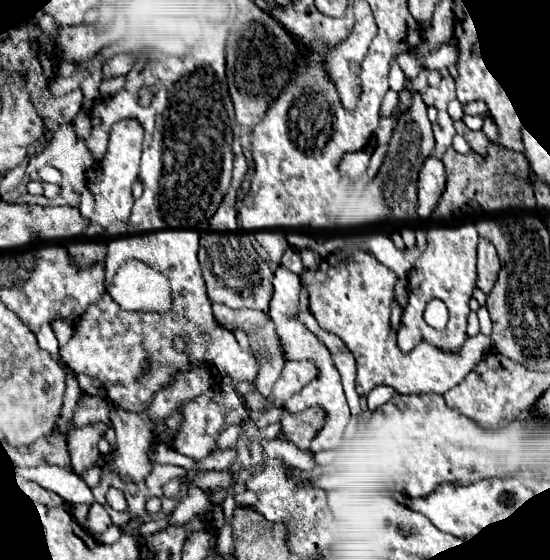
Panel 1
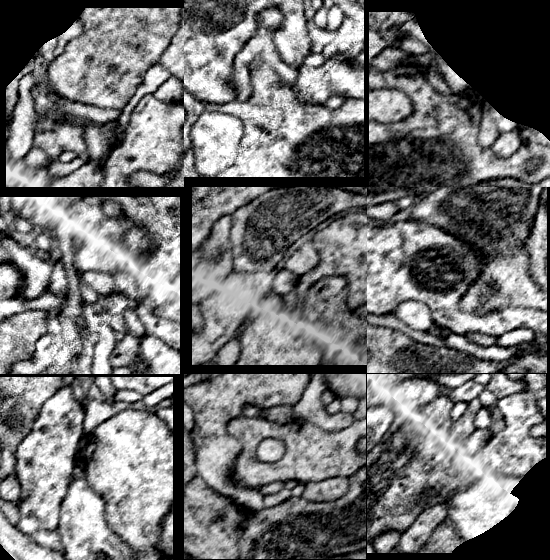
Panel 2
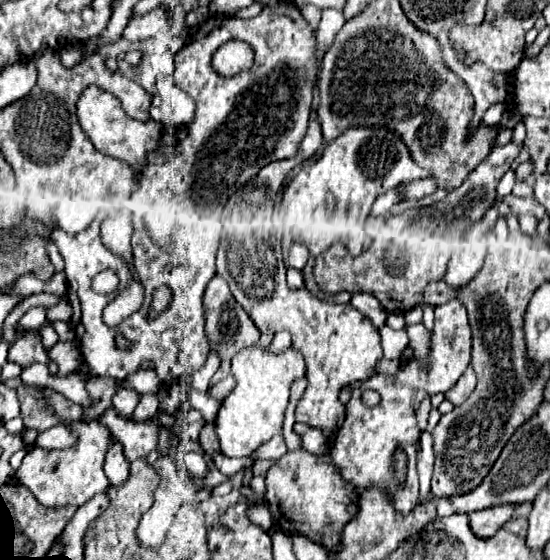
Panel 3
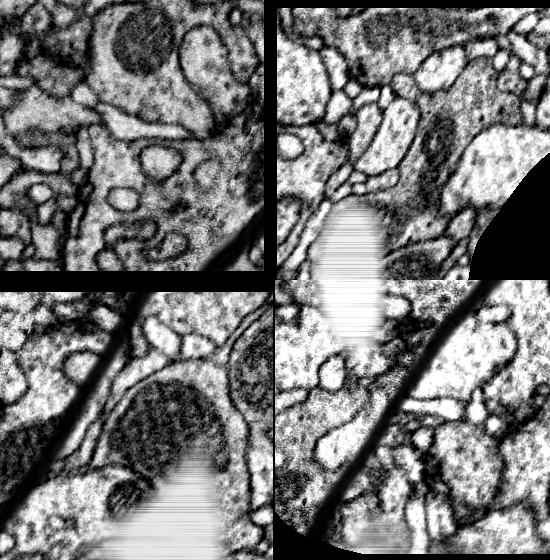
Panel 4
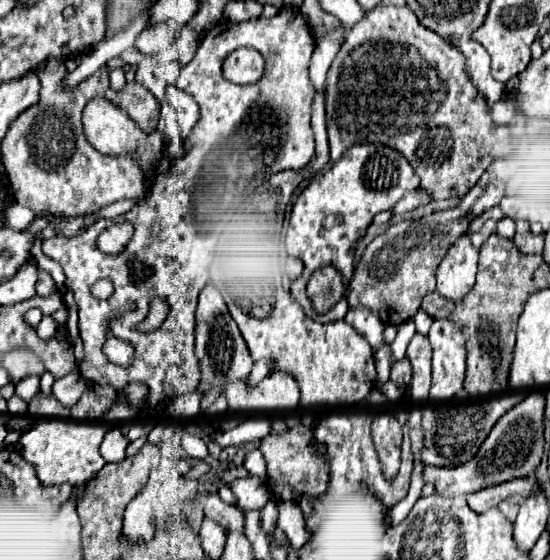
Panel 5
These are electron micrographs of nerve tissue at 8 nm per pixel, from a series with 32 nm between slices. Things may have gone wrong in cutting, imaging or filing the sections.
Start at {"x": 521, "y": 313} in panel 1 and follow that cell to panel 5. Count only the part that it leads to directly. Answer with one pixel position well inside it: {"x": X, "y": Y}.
{"x": 456, "y": 417}

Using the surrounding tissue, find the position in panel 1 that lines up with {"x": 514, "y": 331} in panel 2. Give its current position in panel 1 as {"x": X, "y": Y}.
{"x": 387, "y": 65}

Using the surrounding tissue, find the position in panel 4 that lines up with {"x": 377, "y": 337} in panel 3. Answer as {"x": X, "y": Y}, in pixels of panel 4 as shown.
{"x": 327, "y": 96}

